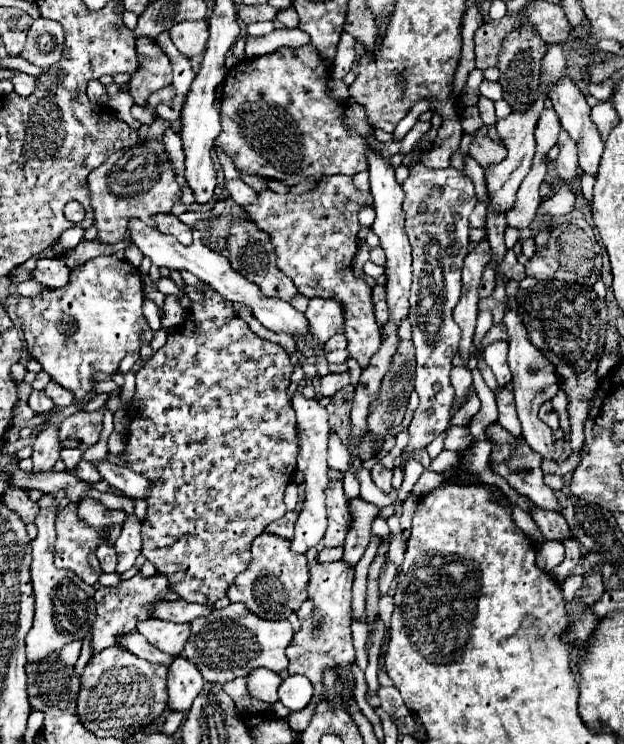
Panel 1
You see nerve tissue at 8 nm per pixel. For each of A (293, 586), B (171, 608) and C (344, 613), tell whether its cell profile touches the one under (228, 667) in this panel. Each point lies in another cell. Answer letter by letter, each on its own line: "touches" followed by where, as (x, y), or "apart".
A: touches (256, 614)
B: touches (201, 615)
C: touches (286, 648)

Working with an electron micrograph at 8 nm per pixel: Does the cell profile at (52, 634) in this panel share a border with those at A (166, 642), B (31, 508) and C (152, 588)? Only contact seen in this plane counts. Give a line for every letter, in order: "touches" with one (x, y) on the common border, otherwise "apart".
A: apart
B: touches (38, 511)
C: touches (95, 611)

